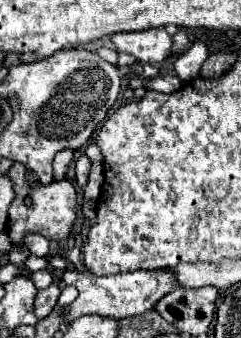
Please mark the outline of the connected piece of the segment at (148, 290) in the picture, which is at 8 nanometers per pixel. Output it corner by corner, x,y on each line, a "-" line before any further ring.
158,268
150,272
130,272
130,274
114,274
114,276
94,276
94,274
82,274
78,270
66,270
64,282
78,288
78,298
68,306
66,320
76,320
84,314
100,314
110,318
128,318
136,314
144,314
152,310
162,296
170,294
176,288
182,288
182,284
174,284
174,276
170,276
168,268

